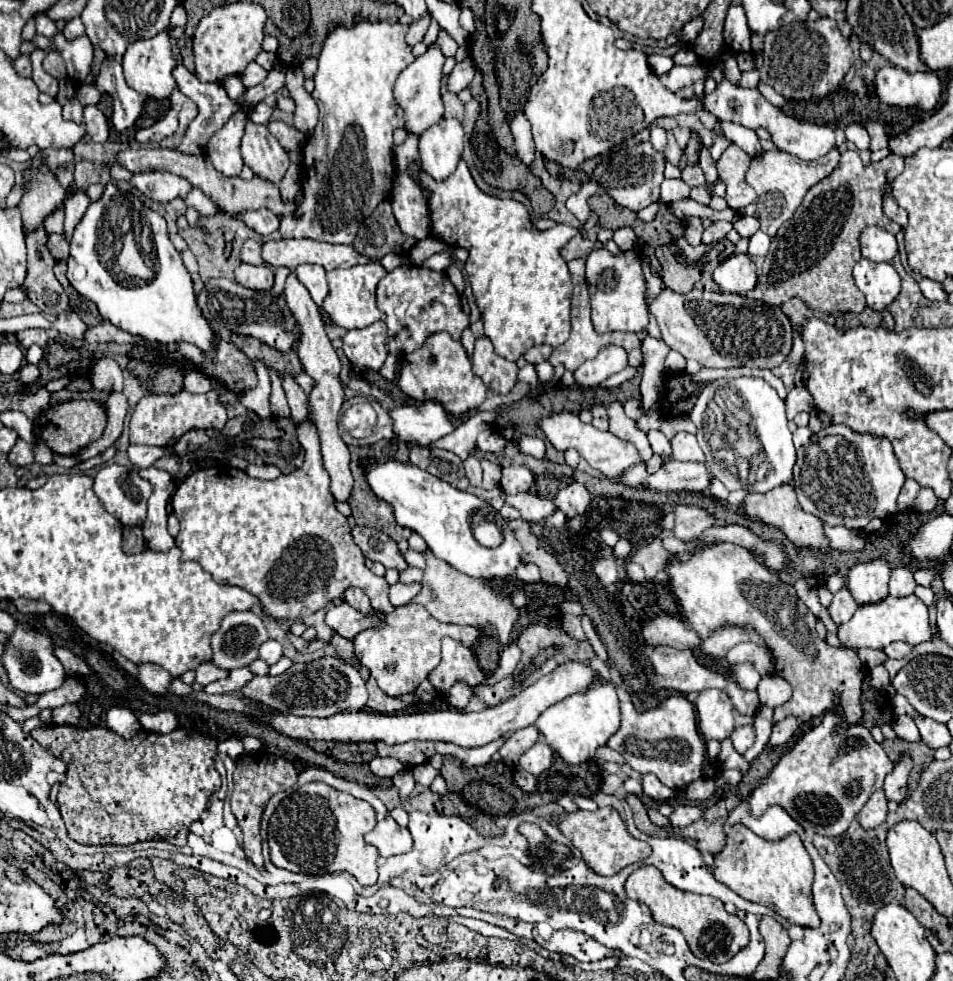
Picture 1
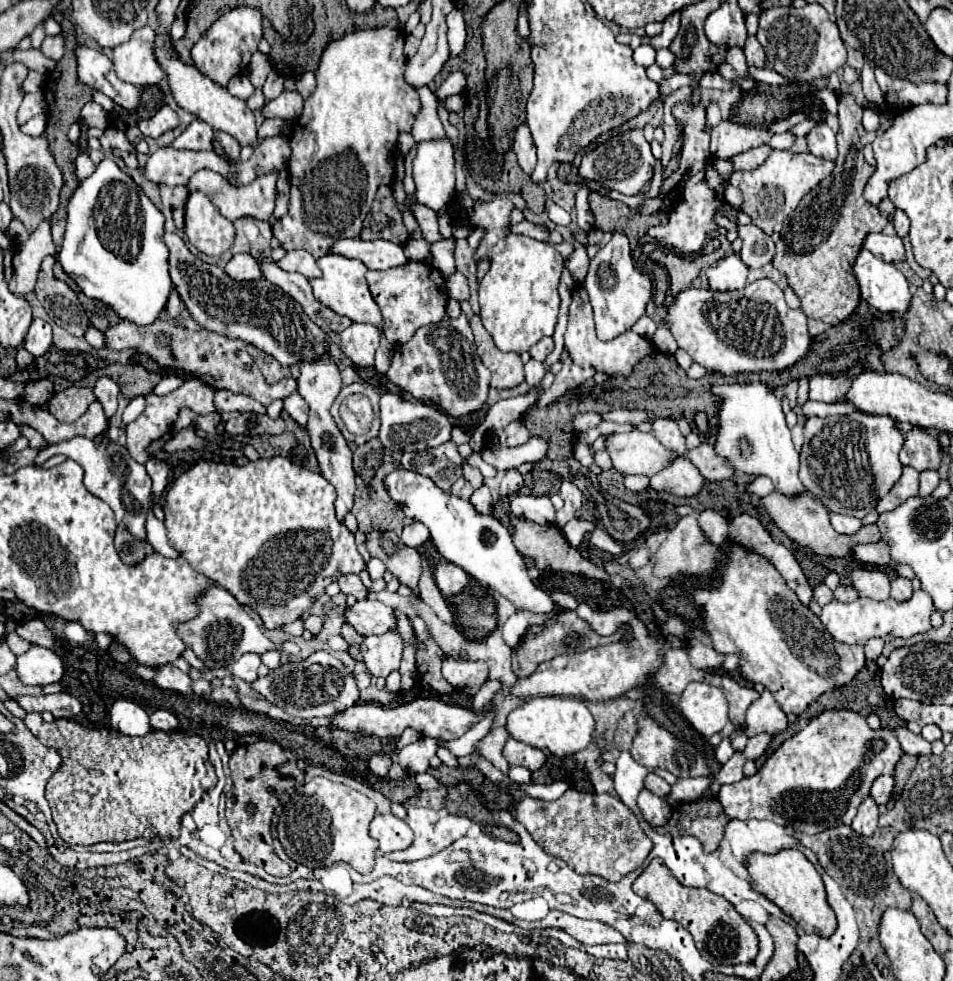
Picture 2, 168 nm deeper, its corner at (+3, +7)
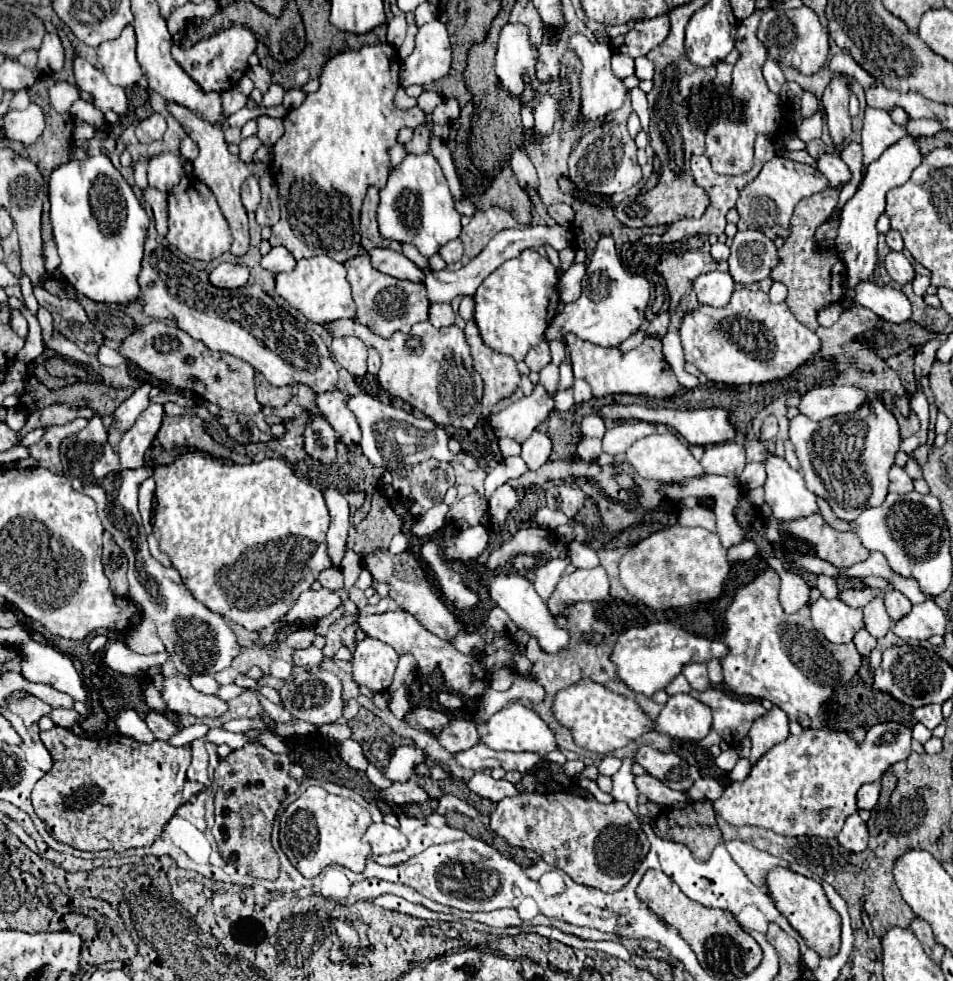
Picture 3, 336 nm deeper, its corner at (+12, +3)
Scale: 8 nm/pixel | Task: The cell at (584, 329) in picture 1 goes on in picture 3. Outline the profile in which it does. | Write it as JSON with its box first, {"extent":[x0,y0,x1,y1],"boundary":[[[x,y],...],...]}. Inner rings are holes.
{"extent":[564,334,682,398],"boundary":[[[566,334],[564,344],[570,348],[574,378],[582,378],[590,384],[594,398],[628,392],[628,394],[646,394],[652,398],[668,398],[674,392],[682,390],[678,384],[672,368],[662,356],[662,344],[658,338],[646,336],[646,340],[628,352],[622,352],[620,348],[602,348],[592,342],[584,342],[576,338],[576,334]]]}

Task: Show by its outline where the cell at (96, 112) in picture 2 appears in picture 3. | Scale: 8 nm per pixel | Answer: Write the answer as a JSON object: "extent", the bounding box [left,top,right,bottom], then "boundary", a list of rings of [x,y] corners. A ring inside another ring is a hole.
{"extent":[50,82,80,114],"boundary":[[[58,82],[50,88],[50,102],[54,106],[56,112],[60,114],[68,114],[70,112],[70,106],[80,98],[78,90],[66,82]]]}

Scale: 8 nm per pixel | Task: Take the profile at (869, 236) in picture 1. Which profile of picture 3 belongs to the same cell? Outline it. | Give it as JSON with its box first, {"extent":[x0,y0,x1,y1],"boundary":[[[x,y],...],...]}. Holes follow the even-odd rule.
{"extent":[884,252,914,284],"boundary":[[[890,252],[886,258],[884,258],[884,268],[888,270],[888,274],[892,276],[894,282],[898,284],[904,284],[904,282],[912,282],[914,278],[914,270],[908,262],[908,258],[902,254],[902,252]]]}

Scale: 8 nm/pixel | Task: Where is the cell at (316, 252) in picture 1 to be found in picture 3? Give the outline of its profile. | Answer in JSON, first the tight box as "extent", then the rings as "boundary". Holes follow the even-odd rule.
{"extent":[362,248,424,282],"boundary":[[[376,248],[376,250],[362,252],[362,254],[368,256],[372,266],[376,270],[380,270],[382,274],[388,274],[394,278],[406,278],[412,282],[424,280],[424,272],[416,264],[412,264],[402,252],[394,252],[388,248]]]}

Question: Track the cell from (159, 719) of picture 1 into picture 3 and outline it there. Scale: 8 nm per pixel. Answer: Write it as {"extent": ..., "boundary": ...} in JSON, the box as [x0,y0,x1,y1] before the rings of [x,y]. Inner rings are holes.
{"extent":[144,712,178,740],"boundary":[[[150,712],[144,720],[158,740],[168,740],[178,730],[172,720],[168,720],[164,714],[158,714],[158,712]]]}

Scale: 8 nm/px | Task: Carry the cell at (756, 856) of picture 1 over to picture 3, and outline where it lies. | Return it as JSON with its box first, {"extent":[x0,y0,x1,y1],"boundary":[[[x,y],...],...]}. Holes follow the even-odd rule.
{"extent":[766,866,840,956],"boundary":[[[776,866],[768,872],[766,888],[770,892],[774,906],[792,924],[792,928],[804,938],[808,948],[816,950],[820,956],[834,956],[838,952],[838,948],[840,948],[840,916],[830,906],[824,890],[818,882],[814,882],[802,874],[796,874],[790,868]]]}

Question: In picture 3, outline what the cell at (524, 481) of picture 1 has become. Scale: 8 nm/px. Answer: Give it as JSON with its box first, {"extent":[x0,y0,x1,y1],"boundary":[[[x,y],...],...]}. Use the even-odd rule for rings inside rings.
{"extent":[488,484,516,526],"boundary":[[[510,484],[496,488],[496,492],[488,500],[488,506],[490,506],[490,516],[492,516],[494,524],[496,526],[504,524],[508,512],[516,506],[516,490]]]}

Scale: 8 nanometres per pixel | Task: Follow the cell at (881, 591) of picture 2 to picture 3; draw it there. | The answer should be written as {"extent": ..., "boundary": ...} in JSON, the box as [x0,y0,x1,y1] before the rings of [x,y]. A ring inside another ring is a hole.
{"extent":[864,598,892,638],"boundary":[[[876,598],[876,600],[868,602],[868,606],[864,606],[864,624],[866,624],[866,630],[874,638],[882,638],[890,630],[892,620],[888,618],[888,612],[880,598]]]}

